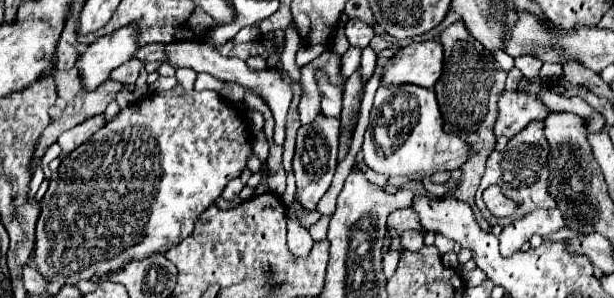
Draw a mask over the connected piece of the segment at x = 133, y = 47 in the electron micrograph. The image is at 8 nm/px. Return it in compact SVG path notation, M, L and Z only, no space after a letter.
M121 26L119 30L101 36L93 44L89 44L77 60L81 80L85 88L93 90L101 82L109 78L109 74L133 58L139 50L139 30L137 26Z

